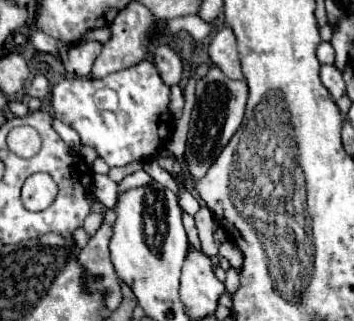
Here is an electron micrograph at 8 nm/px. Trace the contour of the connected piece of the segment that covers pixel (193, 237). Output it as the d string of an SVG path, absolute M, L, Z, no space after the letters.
M185 215L185 229L187 229L187 237L189 237L189 243L193 245L193 249L201 251L201 241L199 241L199 235L197 235L197 227L195 227L195 219Z

